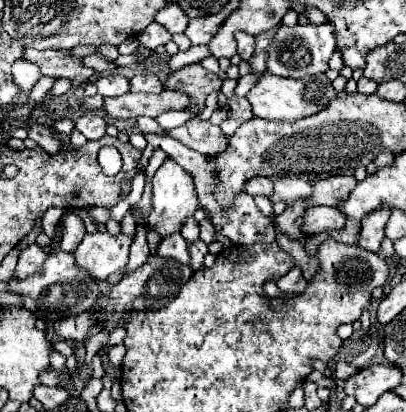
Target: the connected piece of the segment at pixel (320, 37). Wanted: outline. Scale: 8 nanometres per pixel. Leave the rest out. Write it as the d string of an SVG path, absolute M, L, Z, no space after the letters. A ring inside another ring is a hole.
M281 24L275 32L273 44L269 44L269 58L267 58L267 70L277 76L287 78L303 78L309 74L319 74L327 70L327 62L335 50L335 36L331 24L297 24L297 26L285 26Z

